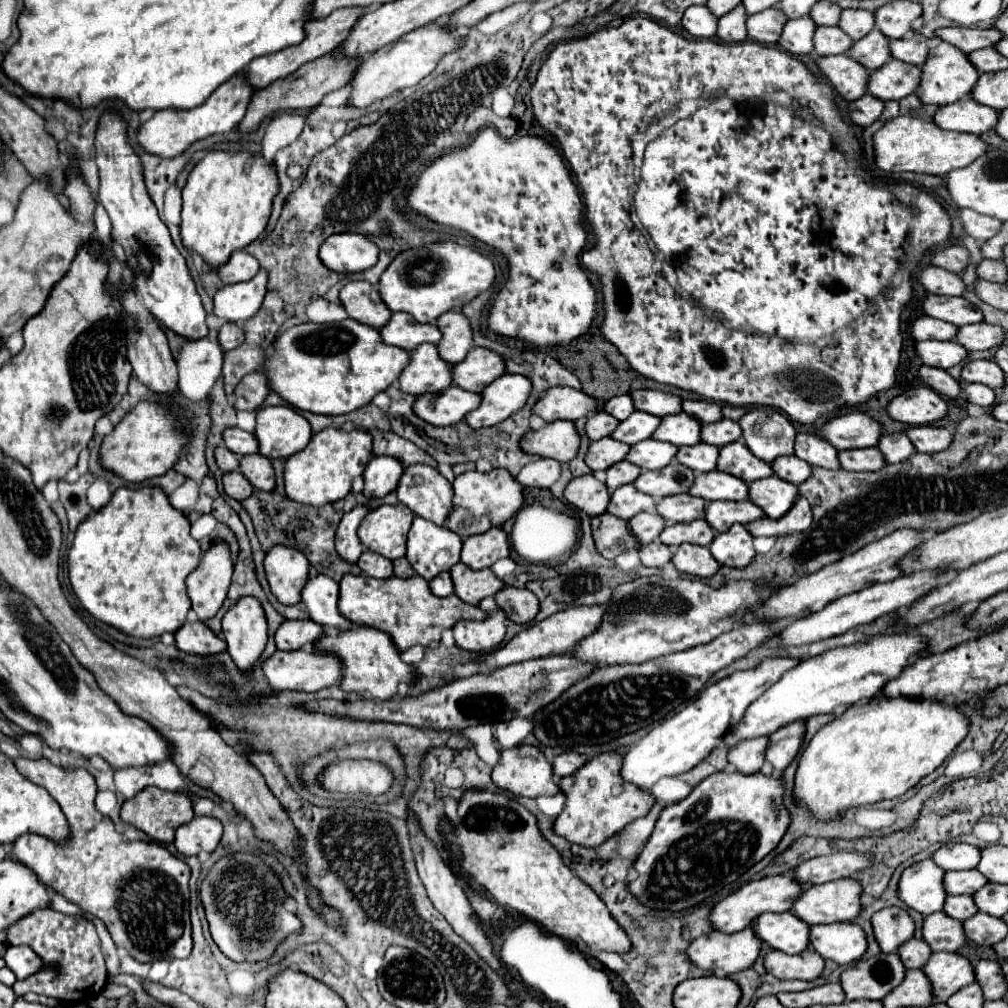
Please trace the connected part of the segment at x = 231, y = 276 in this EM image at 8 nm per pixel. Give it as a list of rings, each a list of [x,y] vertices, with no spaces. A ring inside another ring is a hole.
[[[236,251],[236,253],[232,253],[232,259],[228,259],[226,267],[218,269],[218,277],[222,279],[224,285],[230,285],[230,283],[252,279],[258,273],[258,269],[260,269],[260,265],[250,253]]]

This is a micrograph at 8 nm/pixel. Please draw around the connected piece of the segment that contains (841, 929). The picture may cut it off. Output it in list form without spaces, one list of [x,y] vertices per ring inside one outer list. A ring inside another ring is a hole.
[[[856,923],[814,925],[810,931],[810,945],[824,957],[838,965],[852,965],[862,959],[868,949],[866,933]]]

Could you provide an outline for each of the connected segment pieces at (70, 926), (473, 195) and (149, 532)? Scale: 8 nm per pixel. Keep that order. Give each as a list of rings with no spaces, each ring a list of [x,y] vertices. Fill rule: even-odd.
[[[54,909],[36,911],[36,915],[28,915],[28,919],[8,929],[8,943],[28,945],[44,959],[44,963],[52,963],[52,971],[40,971],[26,977],[24,981],[16,981],[12,985],[16,997],[34,991],[46,997],[60,999],[64,1003],[76,1003],[76,1001],[88,1001],[92,995],[96,997],[108,983],[108,971],[96,927],[84,917],[64,915]]]
[[[492,127],[478,133],[474,143],[462,151],[446,153],[436,159],[416,181],[408,203],[418,213],[456,229],[502,251],[510,263],[510,279],[498,293],[488,327],[494,333],[518,337],[538,347],[564,345],[590,329],[596,315],[596,291],[586,273],[578,265],[578,253],[586,245],[586,231],[582,227],[582,203],[578,189],[570,179],[566,165],[554,147],[536,137],[522,137],[518,141],[502,139]]]
[[[120,487],[100,511],[90,513],[78,525],[68,553],[68,579],[82,607],[96,619],[136,637],[152,637],[176,631],[186,621],[190,599],[184,581],[198,565],[200,553],[200,543],[190,535],[190,519],[170,505],[162,487]]]

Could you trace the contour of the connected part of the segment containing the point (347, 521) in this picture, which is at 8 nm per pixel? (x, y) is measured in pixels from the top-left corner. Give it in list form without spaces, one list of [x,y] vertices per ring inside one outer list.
[[[356,505],[350,513],[346,513],[338,525],[336,533],[336,551],[342,559],[356,563],[364,551],[364,545],[358,537],[360,521],[370,513],[368,505]]]

